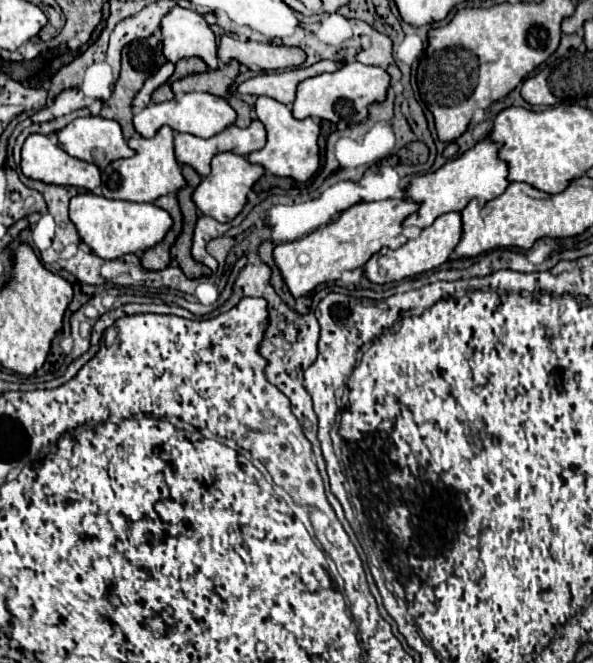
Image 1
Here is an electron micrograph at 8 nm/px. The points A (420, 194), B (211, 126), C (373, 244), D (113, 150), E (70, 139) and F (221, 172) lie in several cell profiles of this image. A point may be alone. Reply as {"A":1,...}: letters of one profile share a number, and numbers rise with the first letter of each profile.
{"A":1,"B":2,"C":3,"D":4,"E":4,"F":5}

